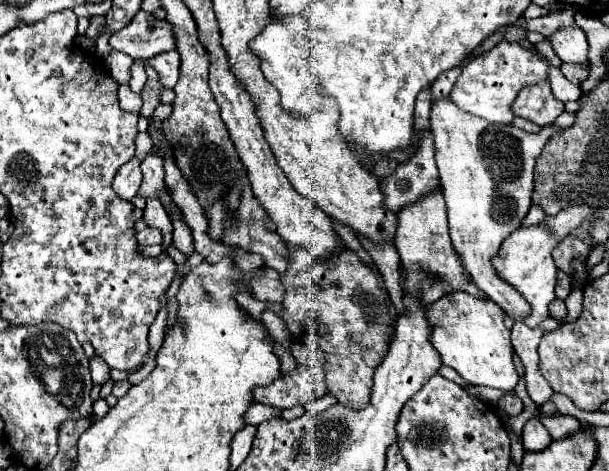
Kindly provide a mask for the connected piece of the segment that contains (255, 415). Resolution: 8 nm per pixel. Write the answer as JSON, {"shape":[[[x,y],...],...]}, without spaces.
{"shape":[[[255,402],[253,406],[249,406],[249,410],[245,412],[245,422],[247,424],[261,424],[265,420],[271,420],[273,416],[279,416],[281,410],[273,410],[273,406],[261,406],[259,402]]]}

